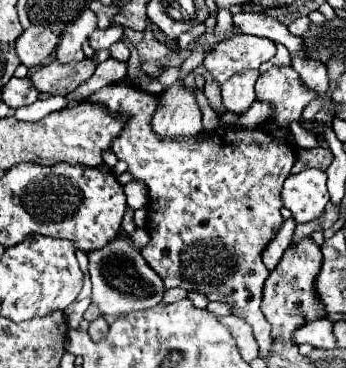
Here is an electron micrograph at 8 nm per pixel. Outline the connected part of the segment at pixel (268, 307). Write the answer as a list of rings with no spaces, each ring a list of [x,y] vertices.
[[[308,237],[298,245],[298,249],[286,249],[278,267],[270,273],[264,285],[264,299],[262,299],[262,313],[266,321],[272,325],[272,337],[280,341],[286,349],[296,347],[294,333],[306,325],[308,321],[324,319],[326,307],[318,297],[316,291],[316,277],[322,267],[322,251],[320,247]]]

